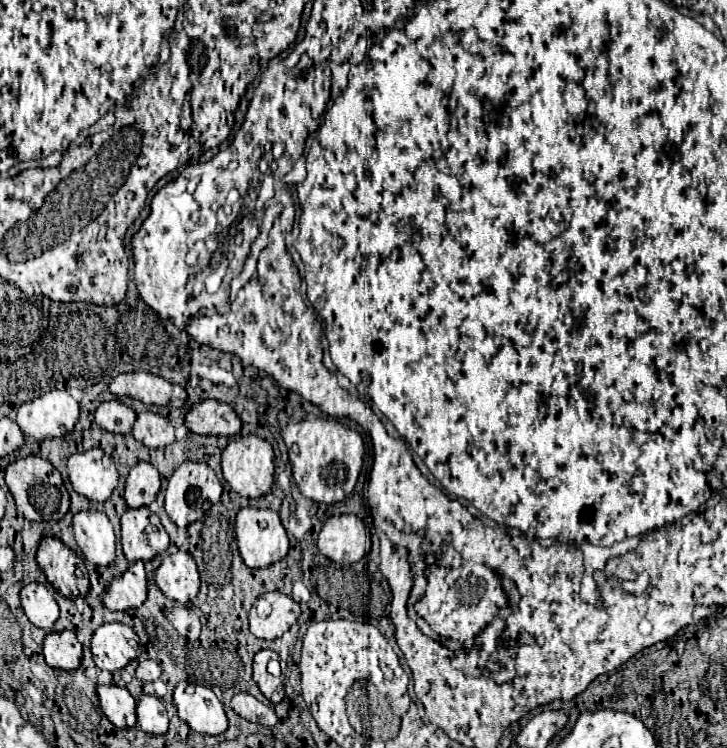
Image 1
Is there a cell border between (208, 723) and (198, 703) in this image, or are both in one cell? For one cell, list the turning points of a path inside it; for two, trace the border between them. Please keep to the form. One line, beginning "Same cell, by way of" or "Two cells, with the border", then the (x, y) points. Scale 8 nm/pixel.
Same cell, by way of (204, 713)

